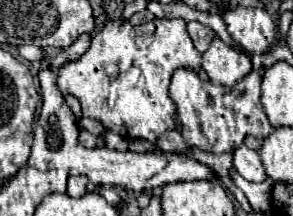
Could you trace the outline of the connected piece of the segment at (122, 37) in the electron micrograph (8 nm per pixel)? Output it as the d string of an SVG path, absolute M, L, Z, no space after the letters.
M122 17L108 21L94 37L90 49L76 61L66 61L62 67L56 69L56 85L62 93L74 95L82 105L82 115L100 121L108 131L118 133L120 137L132 139L146 139L156 141L164 131L178 129L176 125L176 105L168 95L168 85L172 73L180 67L198 71L202 65L202 53L196 51L184 19L158 19L130 25Z

